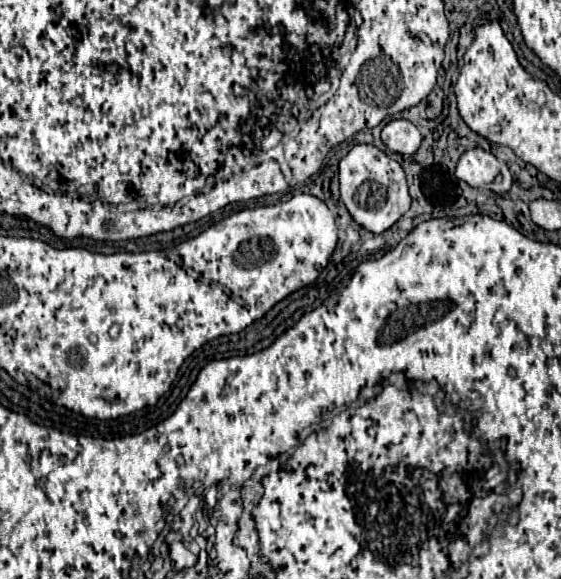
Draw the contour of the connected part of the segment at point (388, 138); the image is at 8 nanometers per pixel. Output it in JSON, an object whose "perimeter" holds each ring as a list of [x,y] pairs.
{"perimeter":[[[407,119],[389,121],[381,131],[381,139],[389,151],[401,155],[413,155],[421,145],[419,129]]]}

